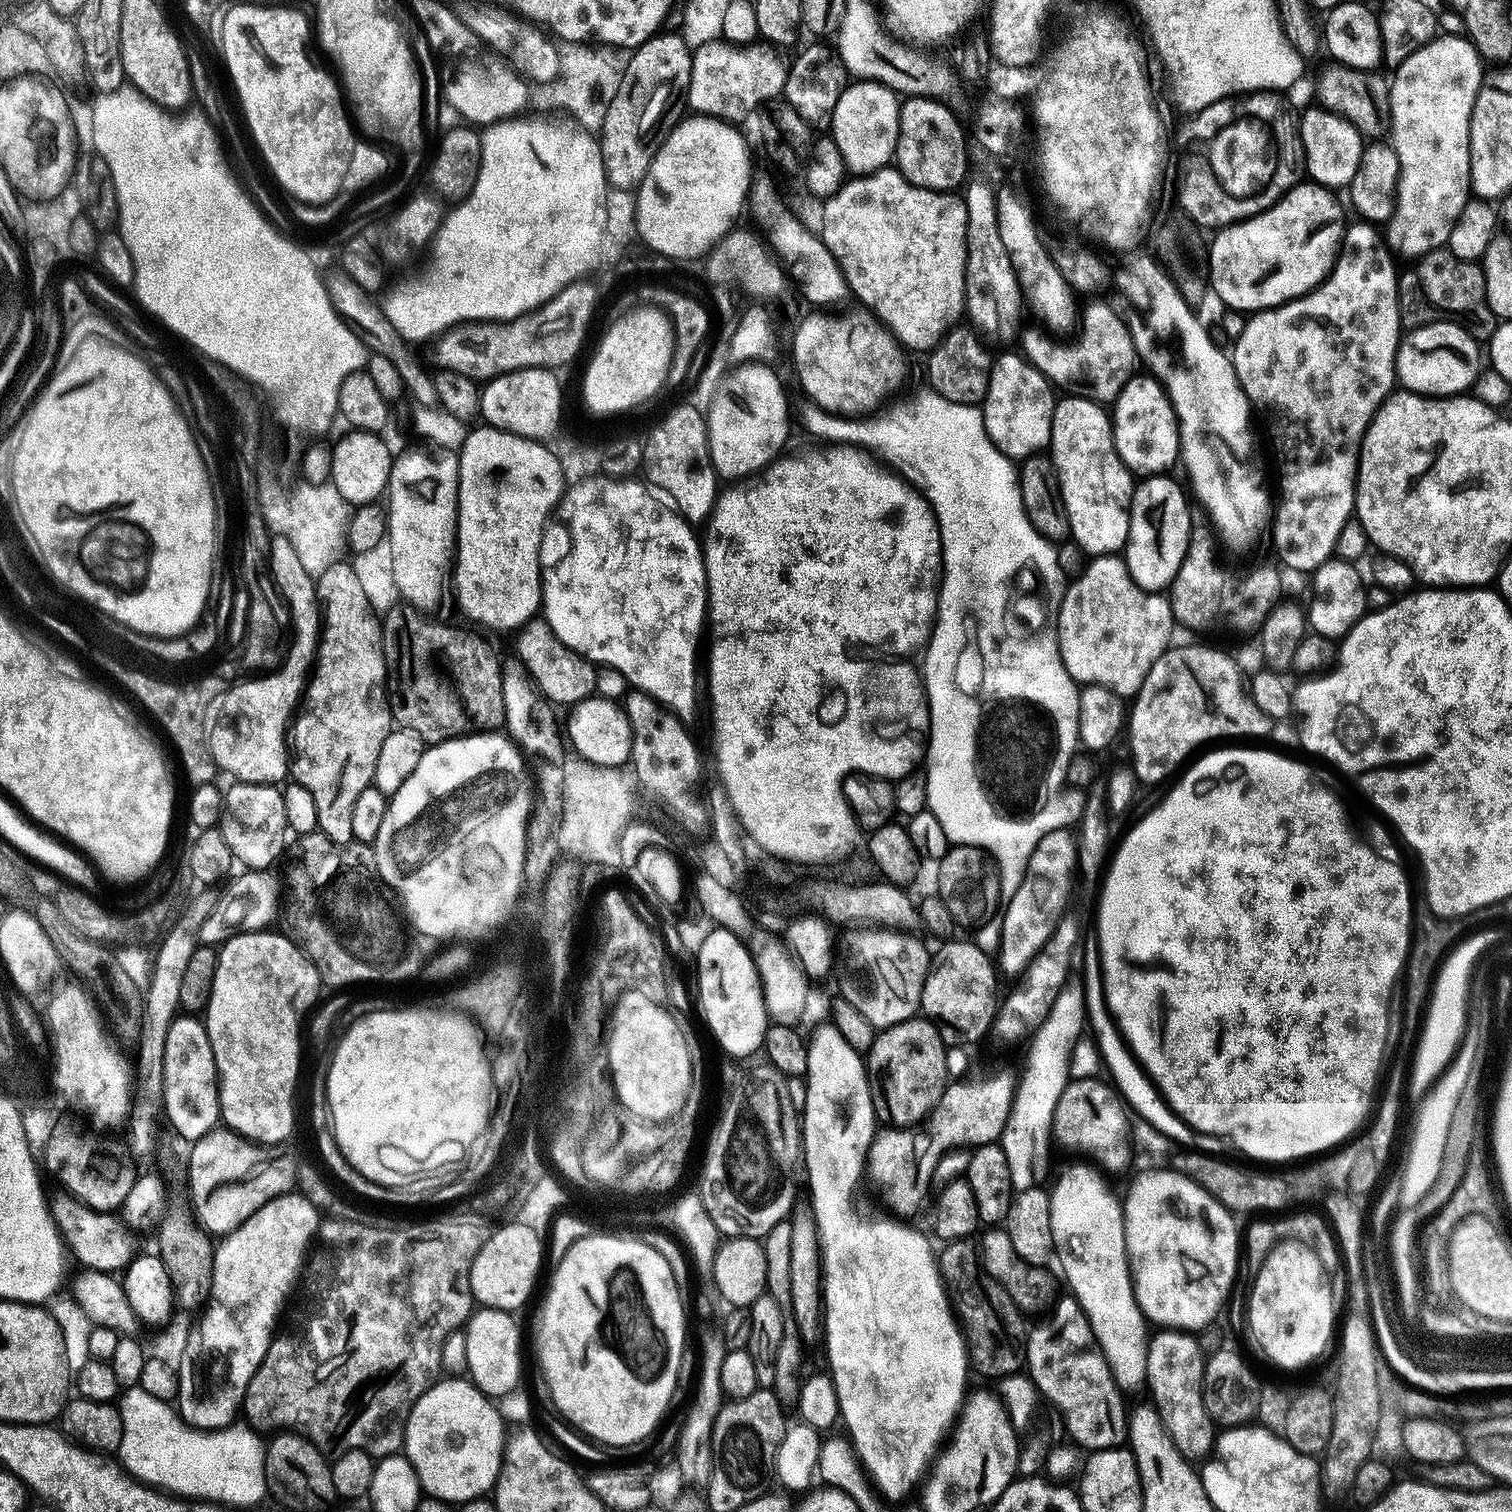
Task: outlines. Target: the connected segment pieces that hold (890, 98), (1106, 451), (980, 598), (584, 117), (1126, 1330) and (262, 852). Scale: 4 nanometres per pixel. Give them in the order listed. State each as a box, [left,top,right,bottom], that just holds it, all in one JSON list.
[[830,79,902,174],[1050,394,1134,558],[800,390,1085,897],[529,39,629,133],[1048,1163,1149,1390],[222,783,290,870]]

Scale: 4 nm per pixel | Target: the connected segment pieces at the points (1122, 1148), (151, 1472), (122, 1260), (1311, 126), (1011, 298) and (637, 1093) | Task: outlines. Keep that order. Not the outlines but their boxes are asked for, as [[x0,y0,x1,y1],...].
[[1052,1078,1133,1173],[116,1386,267,1508],[51,1195,137,1273],[1299,106,1366,190],[962,181,1022,336],[606,992,694,1122]]

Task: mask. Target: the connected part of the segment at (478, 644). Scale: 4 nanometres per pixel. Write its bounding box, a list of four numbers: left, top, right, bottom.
[382,603,505,746]

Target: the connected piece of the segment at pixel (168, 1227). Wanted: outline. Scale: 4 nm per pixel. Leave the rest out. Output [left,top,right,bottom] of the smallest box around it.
[158,1211,214,1312]

